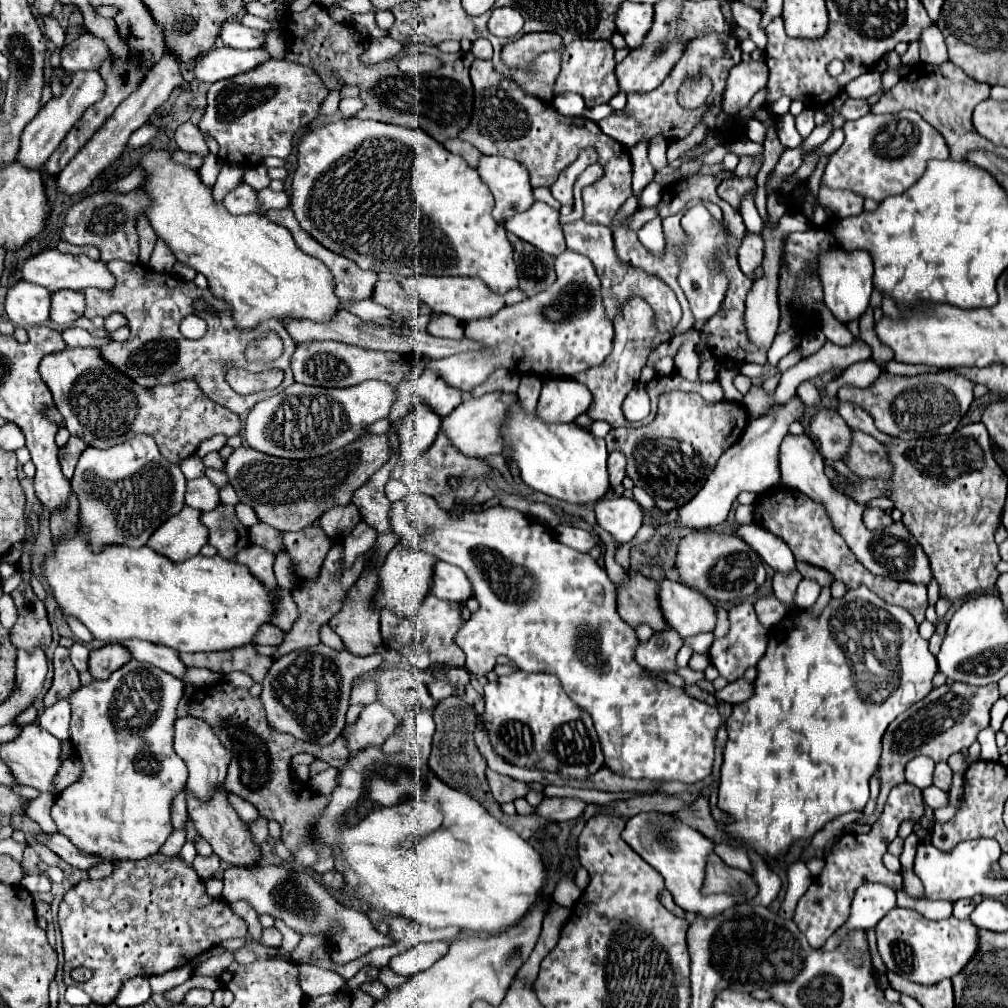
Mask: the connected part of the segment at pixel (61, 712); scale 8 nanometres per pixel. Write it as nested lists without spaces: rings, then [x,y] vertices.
[[[61,700],[45,708],[45,712],[39,716],[39,726],[59,740],[69,740],[69,714],[69,702]]]

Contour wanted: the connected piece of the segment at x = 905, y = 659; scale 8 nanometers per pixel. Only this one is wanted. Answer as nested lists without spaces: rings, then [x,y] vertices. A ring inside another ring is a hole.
[[[861,586],[849,590],[841,600],[831,598],[817,620],[807,612],[785,616],[771,628],[767,654],[757,664],[757,670],[755,694],[739,704],[745,710],[733,706],[733,714],[727,720],[729,740],[723,748],[717,802],[721,812],[733,820],[725,822],[723,830],[731,840],[741,844],[717,844],[715,854],[721,856],[727,866],[743,872],[753,870],[749,850],[755,850],[763,858],[777,860],[787,854],[793,842],[811,838],[833,818],[865,808],[869,800],[869,778],[879,766],[881,738],[901,712],[933,690],[931,680],[937,672],[937,662],[927,648],[927,640],[919,636],[913,616]],[[881,624],[889,626],[889,630],[881,632]],[[891,628],[899,628],[901,632],[899,648],[889,648]]]

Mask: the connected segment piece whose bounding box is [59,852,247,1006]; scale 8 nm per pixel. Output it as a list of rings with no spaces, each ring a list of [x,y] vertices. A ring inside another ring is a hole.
[[[161,852],[141,862],[117,862],[113,864],[111,876],[101,880],[81,880],[75,884],[61,900],[59,926],[65,950],[65,984],[79,986],[95,1004],[101,1006],[111,1004],[119,994],[121,984],[133,976],[155,976],[169,972],[189,964],[193,958],[213,946],[219,946],[223,940],[247,936],[245,920],[237,916],[225,900],[207,896],[203,880],[197,876],[193,866],[179,856],[163,856]],[[79,966],[91,968],[95,972],[93,978],[77,984],[71,978],[71,970]]]

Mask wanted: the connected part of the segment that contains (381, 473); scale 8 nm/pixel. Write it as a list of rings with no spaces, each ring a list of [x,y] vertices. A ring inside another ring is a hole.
[[[389,430],[389,440],[393,446],[393,458],[381,468],[377,470],[377,474],[373,474],[373,478],[369,478],[367,484],[359,486],[353,494],[353,504],[359,508],[365,524],[369,524],[371,528],[375,528],[377,532],[389,532],[391,530],[391,522],[389,522],[389,510],[391,510],[391,502],[387,500],[383,488],[389,480],[389,474],[395,466],[395,462],[399,460],[399,438],[395,430]]]

